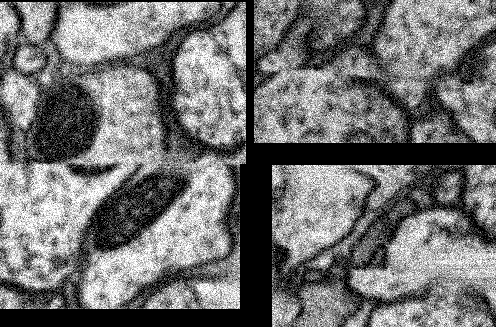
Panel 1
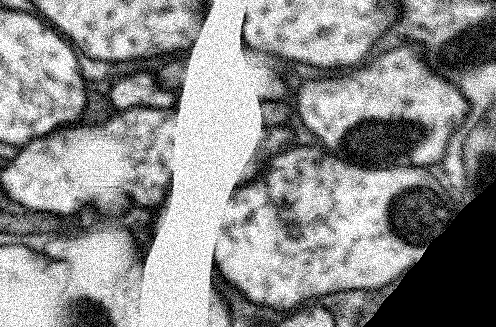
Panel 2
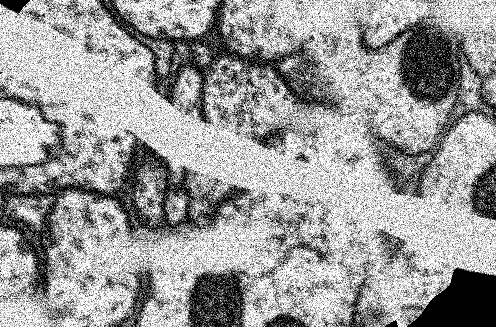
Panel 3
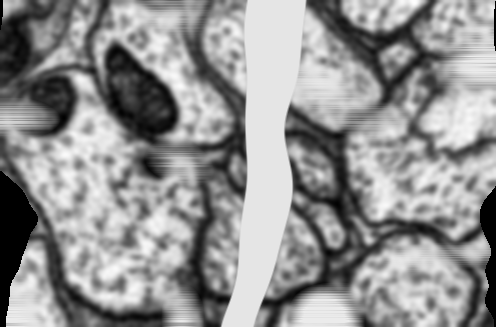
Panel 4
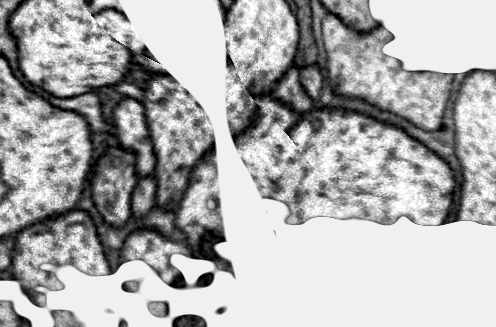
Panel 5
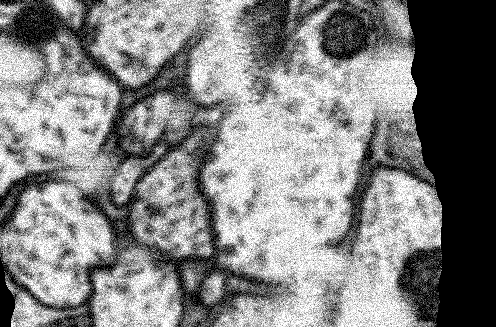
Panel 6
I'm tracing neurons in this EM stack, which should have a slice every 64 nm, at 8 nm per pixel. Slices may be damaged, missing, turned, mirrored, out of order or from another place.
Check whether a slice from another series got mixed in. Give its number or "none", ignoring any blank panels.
none

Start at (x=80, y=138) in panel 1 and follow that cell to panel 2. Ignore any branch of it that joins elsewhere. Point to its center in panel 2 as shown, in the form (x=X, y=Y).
(x=110, y=298)

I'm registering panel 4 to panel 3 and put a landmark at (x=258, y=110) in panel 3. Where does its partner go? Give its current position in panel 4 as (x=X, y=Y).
(x=220, y=247)

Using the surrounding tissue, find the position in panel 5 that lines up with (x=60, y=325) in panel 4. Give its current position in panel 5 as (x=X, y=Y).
(x=462, y=152)

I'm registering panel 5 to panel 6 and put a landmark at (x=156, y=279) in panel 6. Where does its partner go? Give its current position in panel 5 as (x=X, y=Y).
(x=264, y=59)

